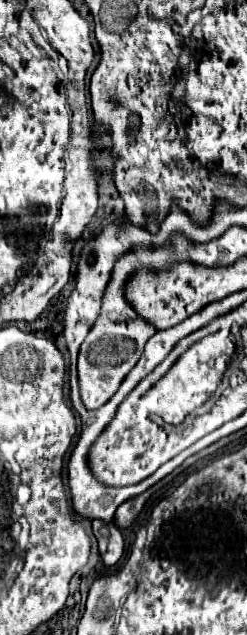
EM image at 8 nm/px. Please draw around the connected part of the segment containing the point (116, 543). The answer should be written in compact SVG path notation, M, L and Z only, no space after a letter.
M92 521L92 531L94 531L96 539L98 539L98 549L100 549L102 563L106 567L116 565L116 561L122 557L122 551L124 551L122 533L118 531L118 527L114 523Z

